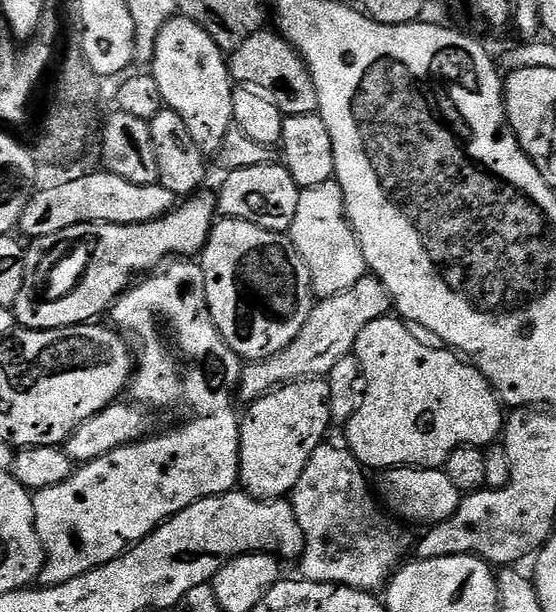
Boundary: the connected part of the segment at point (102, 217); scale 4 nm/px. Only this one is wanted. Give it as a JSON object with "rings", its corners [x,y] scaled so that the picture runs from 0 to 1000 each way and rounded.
{"rings":[[[187,278],[160,281],[155,288],[146,286],[133,286],[131,294],[113,304],[67,307],[61,312],[59,322],[49,330],[38,351],[34,379],[40,387],[52,386],[54,394],[63,394],[85,382],[106,382],[113,376],[133,373],[138,366],[162,369],[171,366],[255,366],[302,351],[322,333],[320,320],[308,317],[308,310],[300,310],[286,299],[245,301],[243,297],[228,297],[228,291],[214,291],[214,284],[200,284]]]}

